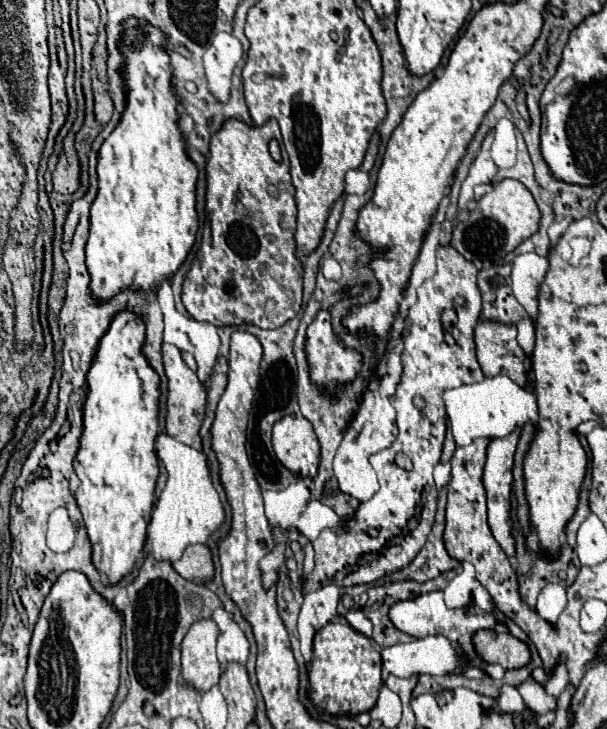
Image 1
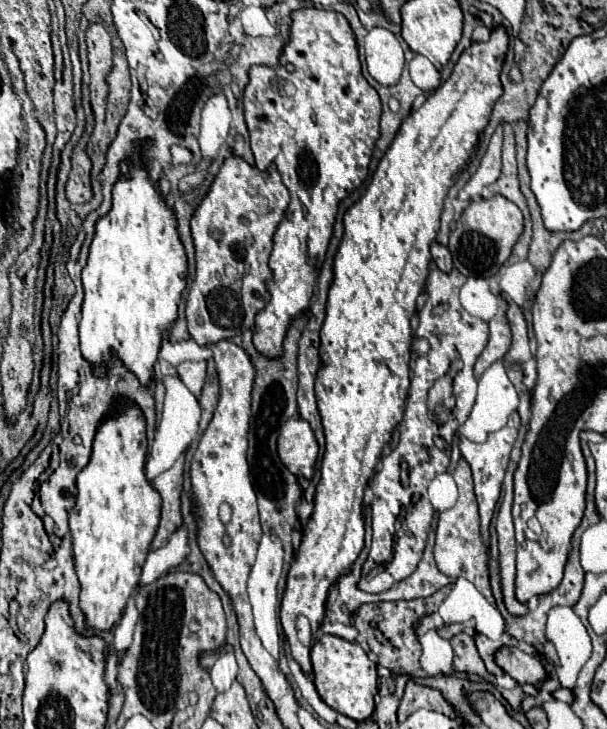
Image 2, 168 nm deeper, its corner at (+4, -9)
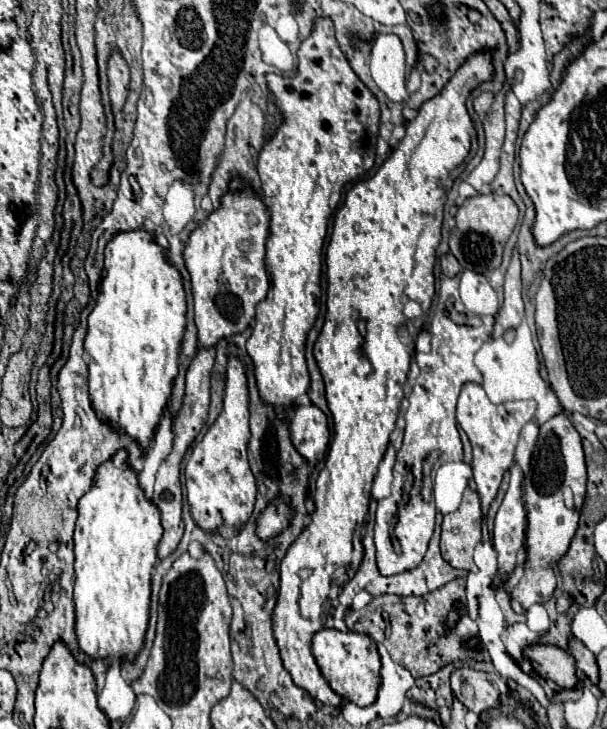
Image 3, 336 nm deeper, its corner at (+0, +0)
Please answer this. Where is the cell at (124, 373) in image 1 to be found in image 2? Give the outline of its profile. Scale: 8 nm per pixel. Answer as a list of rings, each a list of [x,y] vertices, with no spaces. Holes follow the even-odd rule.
[[[122,404],[120,412],[104,420],[96,432],[92,458],[88,466],[78,474],[78,494],[76,506],[70,512],[70,532],[72,532],[72,556],[80,582],[80,610],[90,628],[110,632],[120,620],[130,596],[134,594],[144,560],[148,556],[150,544],[156,536],[162,500],[160,494],[146,480],[146,424],[140,408],[136,404]]]

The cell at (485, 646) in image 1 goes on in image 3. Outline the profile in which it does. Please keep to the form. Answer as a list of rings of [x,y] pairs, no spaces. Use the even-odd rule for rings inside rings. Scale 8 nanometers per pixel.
[[[528,645],[524,657],[532,661],[532,669],[544,679],[552,679],[560,687],[574,687],[578,683],[574,659],[558,647],[552,645]]]

